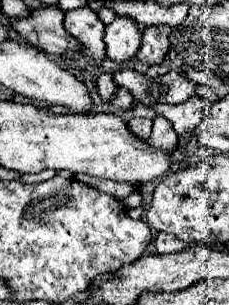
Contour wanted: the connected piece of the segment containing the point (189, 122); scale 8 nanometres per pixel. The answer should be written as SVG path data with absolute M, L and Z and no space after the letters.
M193 95L189 101L181 103L181 105L155 105L151 109L155 109L159 115L163 115L165 119L171 121L173 129L183 135L189 131L195 131L195 127L207 117L207 111L211 108L211 103L207 99L201 99L199 95Z

